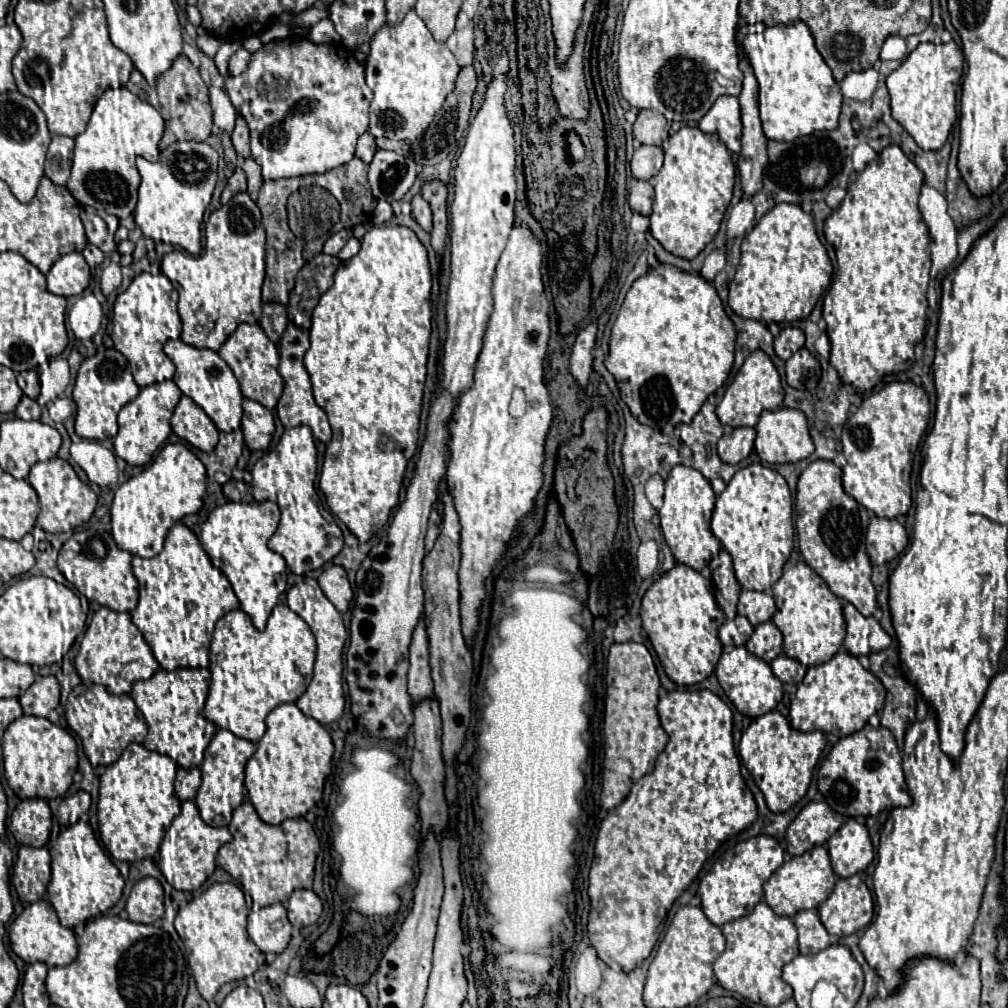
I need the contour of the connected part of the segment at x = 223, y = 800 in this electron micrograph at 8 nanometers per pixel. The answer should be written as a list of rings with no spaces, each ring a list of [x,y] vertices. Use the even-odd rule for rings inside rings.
[[[219,729],[217,735],[211,739],[209,747],[205,749],[205,759],[201,765],[203,783],[195,797],[195,805],[201,813],[201,819],[207,825],[227,827],[233,811],[245,801],[247,791],[243,785],[243,771],[245,771],[245,763],[253,757],[255,751],[257,751],[257,747],[251,741],[237,737],[227,729]]]

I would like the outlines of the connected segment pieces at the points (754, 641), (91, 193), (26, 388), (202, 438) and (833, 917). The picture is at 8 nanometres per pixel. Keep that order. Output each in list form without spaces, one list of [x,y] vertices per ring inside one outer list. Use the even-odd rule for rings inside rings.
[[[771,621],[761,623],[755,627],[745,647],[749,653],[757,655],[759,659],[765,659],[765,663],[771,663],[783,651],[783,635]]]
[[[125,87],[107,89],[97,101],[87,129],[75,137],[73,169],[67,189],[81,205],[111,213],[119,219],[129,217],[137,205],[137,189],[141,183],[135,159],[159,159],[163,131],[165,123],[155,107],[141,101]]]
[[[23,371],[23,373],[19,373],[19,375],[17,375],[17,383],[19,383],[19,387],[23,389],[23,393],[25,393],[29,399],[37,399],[39,389],[41,389],[37,371]]]
[[[181,397],[179,405],[175,407],[171,427],[177,437],[185,439],[199,451],[213,453],[219,443],[217,427],[189,397]]]
[[[859,875],[839,879],[827,901],[819,905],[819,917],[833,937],[851,935],[873,919],[873,897]]]

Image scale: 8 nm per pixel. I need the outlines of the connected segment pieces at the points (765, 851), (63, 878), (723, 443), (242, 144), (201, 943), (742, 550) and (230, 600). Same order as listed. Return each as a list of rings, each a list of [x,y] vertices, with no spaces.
[[[757,835],[721,853],[713,863],[711,871],[699,883],[701,909],[705,917],[713,925],[723,927],[729,921],[749,915],[755,909],[755,905],[763,899],[763,883],[783,865],[783,861],[785,855],[781,845],[777,843],[777,839],[767,835]]]
[[[79,821],[59,833],[57,843],[51,845],[51,881],[47,885],[47,899],[57,911],[63,927],[73,929],[91,917],[107,913],[123,893],[123,877],[99,847],[91,827]]]
[[[739,427],[733,429],[731,435],[723,435],[717,443],[717,451],[723,463],[737,465],[743,459],[749,457],[753,451],[753,441],[755,441],[755,429],[753,427]]]
[[[237,117],[235,131],[231,133],[231,139],[233,139],[237,155],[243,157],[243,159],[249,159],[251,157],[251,151],[249,151],[249,129],[247,129],[247,123],[245,123],[243,117]]]
[[[215,883],[207,887],[177,913],[175,929],[187,949],[189,967],[205,1001],[211,1001],[221,985],[247,979],[259,967],[257,957],[261,951],[247,935],[247,915],[249,909],[245,905],[243,891],[233,883]]]
[[[759,463],[739,469],[727,489],[717,497],[711,531],[733,557],[737,581],[743,589],[769,591],[781,577],[793,549],[793,501],[785,479]]]
[[[175,523],[165,539],[163,551],[153,559],[133,557],[133,573],[139,581],[139,605],[131,613],[135,627],[143,633],[147,645],[151,647],[155,659],[165,671],[175,669],[207,669],[209,667],[209,645],[215,623],[229,611],[239,609],[239,601],[231,589],[229,579],[213,567],[209,555],[201,547],[195,533],[191,533],[183,523]]]

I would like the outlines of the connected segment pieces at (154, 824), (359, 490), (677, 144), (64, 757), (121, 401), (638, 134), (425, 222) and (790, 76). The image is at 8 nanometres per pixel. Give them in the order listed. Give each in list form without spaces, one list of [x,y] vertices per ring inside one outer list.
[[[131,743],[117,763],[109,765],[101,775],[101,789],[99,789],[99,805],[97,805],[97,819],[99,819],[99,837],[105,849],[117,861],[141,861],[147,857],[155,857],[159,853],[159,843],[169,829],[171,821],[181,813],[181,801],[175,797],[175,773],[177,765],[157,751],[149,751],[139,743]]]
[[[385,225],[385,227],[373,227],[363,235],[361,251],[351,257],[349,261],[341,263],[335,271],[335,283],[329,291],[325,291],[313,311],[313,325],[311,325],[311,347],[305,355],[305,367],[311,375],[313,383],[313,397],[319,407],[329,417],[333,439],[327,445],[325,459],[323,459],[323,471],[319,477],[319,487],[327,499],[329,509],[351,529],[351,533],[361,541],[367,543],[373,535],[377,535],[385,523],[389,521],[391,511],[399,503],[399,491],[403,485],[403,477],[409,465],[407,457],[415,457],[417,453],[417,439],[419,439],[419,419],[423,409],[423,391],[425,391],[425,379],[427,379],[427,353],[429,353],[429,335],[431,335],[431,269],[429,269],[429,257],[423,243],[417,239],[417,235],[399,225]]]
[[[683,127],[669,137],[665,163],[651,183],[655,187],[649,227],[651,235],[665,251],[683,259],[695,259],[719,231],[733,197],[735,163],[729,149],[713,135],[705,135],[693,127]]]
[[[23,715],[13,721],[3,735],[3,771],[9,787],[19,799],[55,799],[71,787],[77,769],[77,743],[69,731],[53,725],[49,719]]]
[[[99,349],[93,357],[87,357],[75,379],[73,387],[73,399],[77,403],[77,415],[75,415],[75,433],[85,439],[103,441],[117,435],[117,415],[119,411],[131,403],[139,395],[139,387],[133,381],[131,369],[127,359],[115,351],[115,349]]]
[[[641,109],[637,121],[633,123],[633,135],[643,145],[661,145],[669,137],[671,129],[665,117],[653,109]]]
[[[415,195],[413,201],[411,201],[411,205],[413,205],[413,219],[415,219],[427,233],[431,233],[431,231],[433,231],[433,223],[431,223],[431,207],[429,207],[429,203],[427,203],[421,195]]]
[[[805,23],[775,25],[761,35],[747,35],[743,51],[759,83],[759,111],[767,139],[793,141],[813,131],[837,129],[843,95]]]

